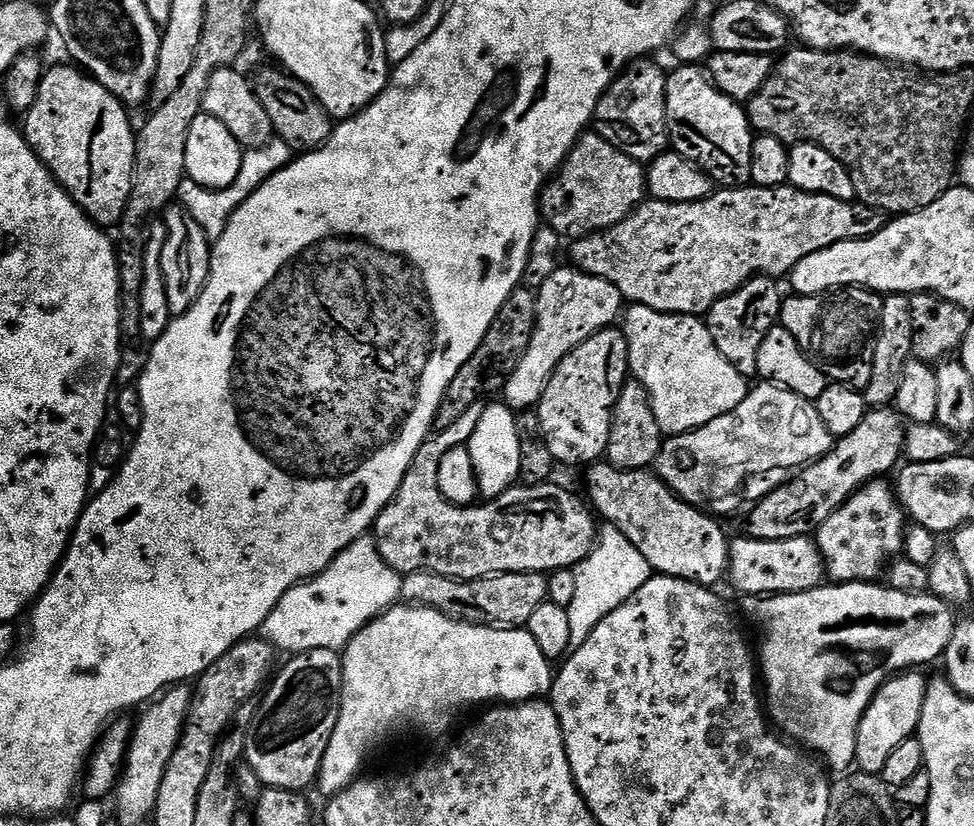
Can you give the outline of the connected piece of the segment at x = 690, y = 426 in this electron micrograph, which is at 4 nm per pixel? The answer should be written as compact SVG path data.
M632 304L629 309L622 316L622 331L628 344L628 371L648 391L650 406L661 433L677 436L683 432L693 432L695 428L706 426L706 422L714 422L714 418L722 418L722 414L734 410L748 397L749 381L738 374L738 370L734 370L734 366L730 366L722 354L718 354L718 346L714 346L708 325L701 317L679 317L641 304Z

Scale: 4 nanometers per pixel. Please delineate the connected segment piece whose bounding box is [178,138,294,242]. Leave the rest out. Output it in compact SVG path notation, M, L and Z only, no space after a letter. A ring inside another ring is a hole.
M279 138L266 142L266 146L247 149L240 157L241 167L238 170L238 178L234 178L234 182L230 182L230 186L217 189L203 188L198 182L184 179L180 183L178 193L179 207L187 210L194 218L194 222L198 222L198 226L202 226L209 241L215 242L226 230L226 226L232 215L238 210L238 206L242 206L242 202L246 202L246 198L250 198L250 194L254 194L254 190L258 190L258 186L262 186L275 172L291 164L293 159L292 148L286 146L286 142Z

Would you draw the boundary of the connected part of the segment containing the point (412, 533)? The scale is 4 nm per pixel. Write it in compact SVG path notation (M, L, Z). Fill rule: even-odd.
M477 402L474 406L470 406L470 410L466 410L466 414L462 414L462 418L458 418L450 426L439 429L435 434L429 435L428 439L418 450L418 454L414 454L414 458L410 462L410 466L406 470L406 474L402 478L402 482L398 486L398 490L394 494L394 498L389 502L385 508L378 514L374 525L374 539L378 546L378 554L382 554L382 558L386 562L386 566L390 566L394 571L407 574L409 572L433 572L434 574L442 574L449 576L455 580L477 580L478 578L486 578L487 576L494 576L498 572L543 572L551 574L557 572L560 568L575 569L577 564L580 564L592 552L592 547L596 544L596 537L598 535L598 520L590 511L589 505L583 499L580 500L572 492L567 492L564 488L559 488L556 482L549 482L546 484L529 484L527 486L520 486L515 489L516 504L499 505L500 512L472 512L476 510L469 510L467 507L451 504L449 500L442 494L442 490L438 490L438 462L446 454L450 454L452 448L462 448L467 445L468 440L472 437L472 428L478 426L478 421L481 420L484 413L484 404Z

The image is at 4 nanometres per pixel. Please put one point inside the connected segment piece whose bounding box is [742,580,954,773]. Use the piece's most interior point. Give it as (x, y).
(824, 653)

